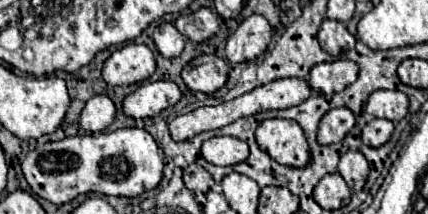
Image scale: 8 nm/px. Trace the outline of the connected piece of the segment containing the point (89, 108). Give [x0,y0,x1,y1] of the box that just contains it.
[81,96,115,132]

